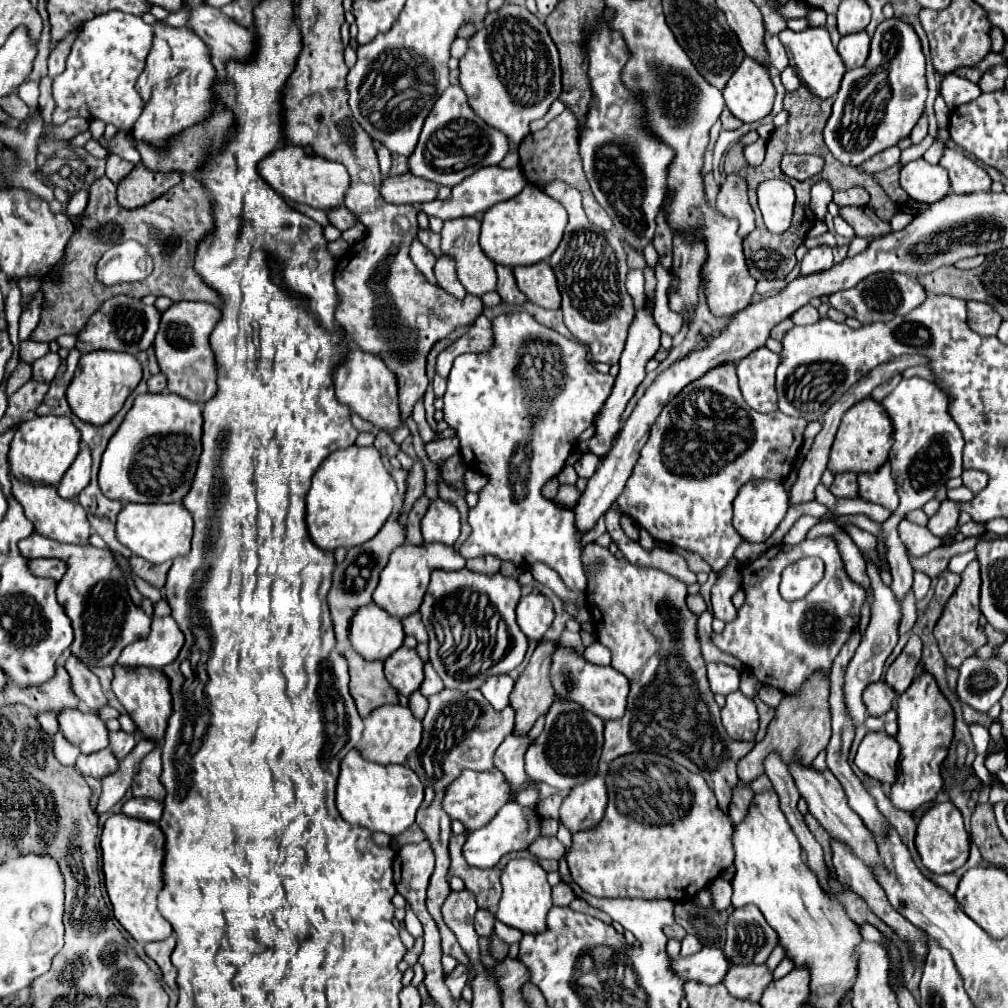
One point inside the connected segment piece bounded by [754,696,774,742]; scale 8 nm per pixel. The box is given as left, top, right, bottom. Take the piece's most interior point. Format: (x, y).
(766, 713)

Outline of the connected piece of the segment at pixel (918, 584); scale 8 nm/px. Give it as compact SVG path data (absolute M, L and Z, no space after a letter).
M914 572L913 575L913 592L914 592L914 596L915 599L917 601L923 599L929 588L930 588L930 584L931 584L931 578L928 577L926 574L922 573L922 572Z

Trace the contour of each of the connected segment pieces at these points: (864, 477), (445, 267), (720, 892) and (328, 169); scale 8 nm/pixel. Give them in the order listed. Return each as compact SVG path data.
M884 464L880 470L872 474L860 474L858 484L860 484L860 498L882 504L888 510L894 510L898 506L896 484L892 480L888 464Z
M440 256L440 260L434 266L434 274L436 274L438 286L442 286L448 294L452 294L456 298L464 298L466 296L464 286L456 278L456 262L452 262L452 258Z
M722 876L716 878L710 884L710 892L712 892L712 906L716 910L726 910L730 906L730 898L732 898L732 886L728 880L724 880Z
M294 144L274 150L270 156L266 156L258 164L258 172L280 196L296 204L306 204L318 210L332 210L334 206L328 206L328 204L340 206L350 186L350 176L342 164L324 160L322 156L316 156L316 154L306 154L302 152L300 146L294 146Z

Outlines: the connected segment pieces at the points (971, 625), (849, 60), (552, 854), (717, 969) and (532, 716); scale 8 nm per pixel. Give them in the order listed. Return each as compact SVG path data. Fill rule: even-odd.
M970 562L966 566L966 570L962 572L962 582L956 588L956 592L952 594L952 598L948 600L948 604L944 606L944 612L940 616L940 620L934 626L934 636L938 640L940 652L946 660L946 664L958 668L968 656L972 656L980 646L984 646L986 636L982 626L978 624L980 618L980 608L978 608L978 598L980 598L980 566L978 562Z
M854 32L848 36L842 36L838 44L838 54L842 56L848 70L860 68L866 62L870 50L870 38L866 32Z
M540 836L536 842L530 844L528 850L538 858L550 858L550 860L560 860L564 854L564 846L556 836L552 836L552 838Z
M668 940L666 950L672 956L672 968L678 976L704 982L708 986L716 986L724 980L724 974L728 974L730 966L728 958L724 958L724 952L720 948L702 948L700 952L682 958L680 956L681 943L678 940Z
M538 642L528 666L520 674L510 694L510 706L516 710L514 732L526 734L538 716L542 716L554 702L552 680L548 678L552 666L552 654L560 648L560 642Z

